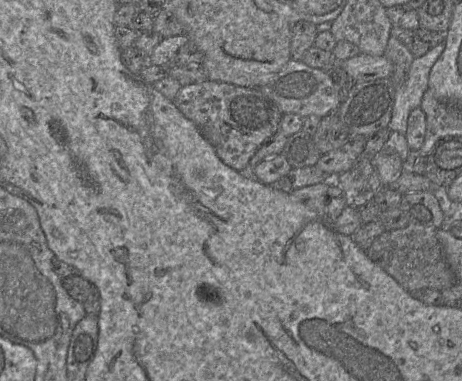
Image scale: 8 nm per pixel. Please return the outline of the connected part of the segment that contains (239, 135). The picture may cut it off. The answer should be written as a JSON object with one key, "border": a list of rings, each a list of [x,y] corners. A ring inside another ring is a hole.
{"border":[[[210,81],[184,85],[173,100],[214,147],[217,156],[236,171],[248,171],[251,158],[277,131],[283,114],[258,88]]]}

